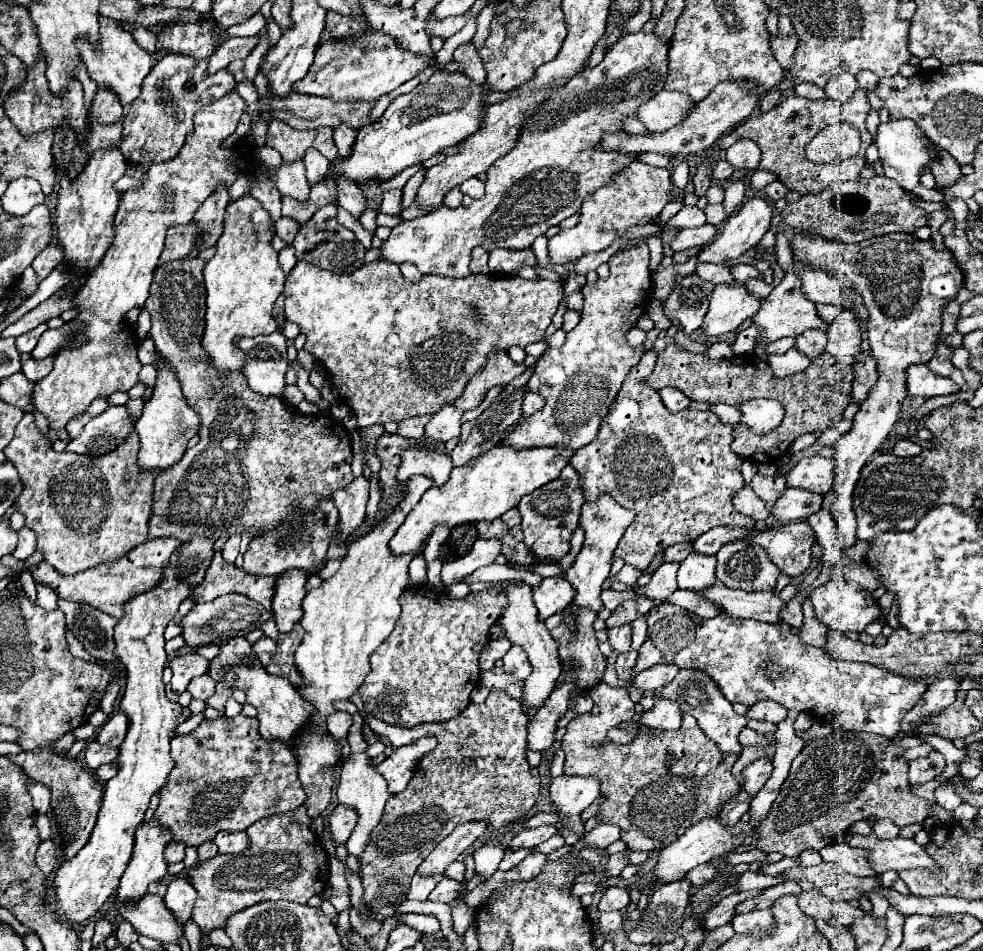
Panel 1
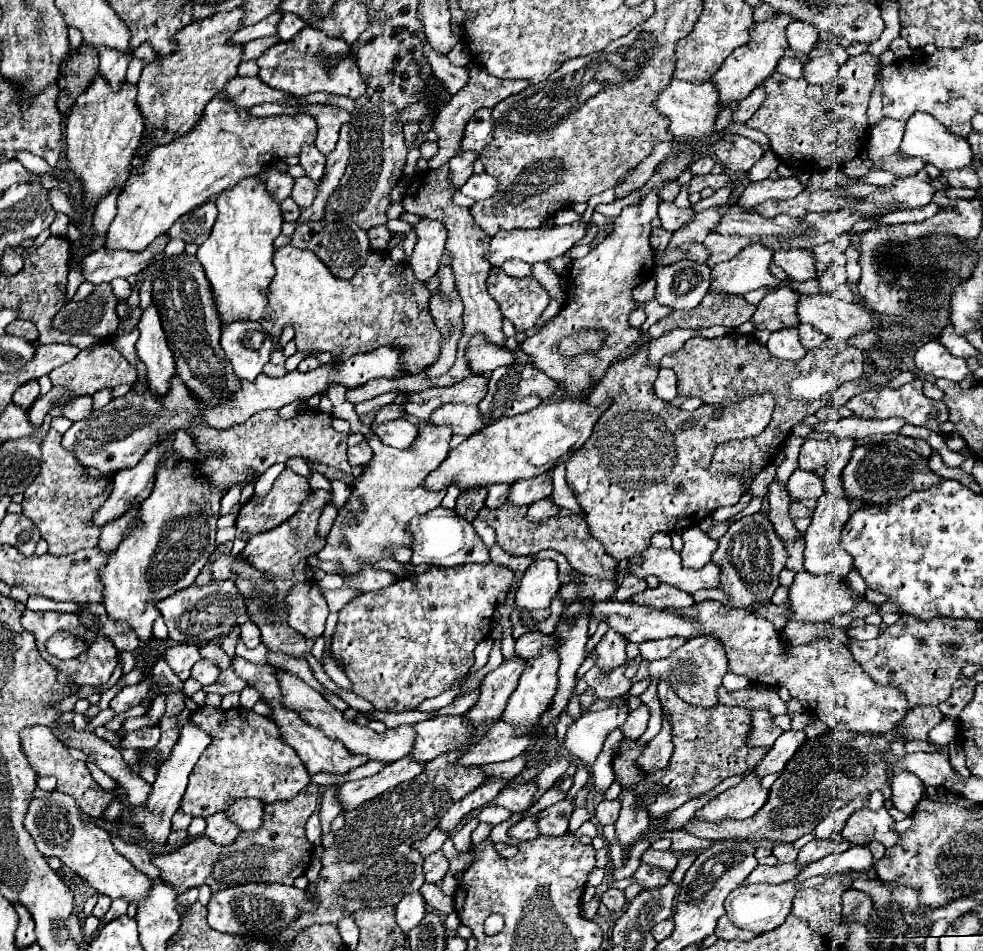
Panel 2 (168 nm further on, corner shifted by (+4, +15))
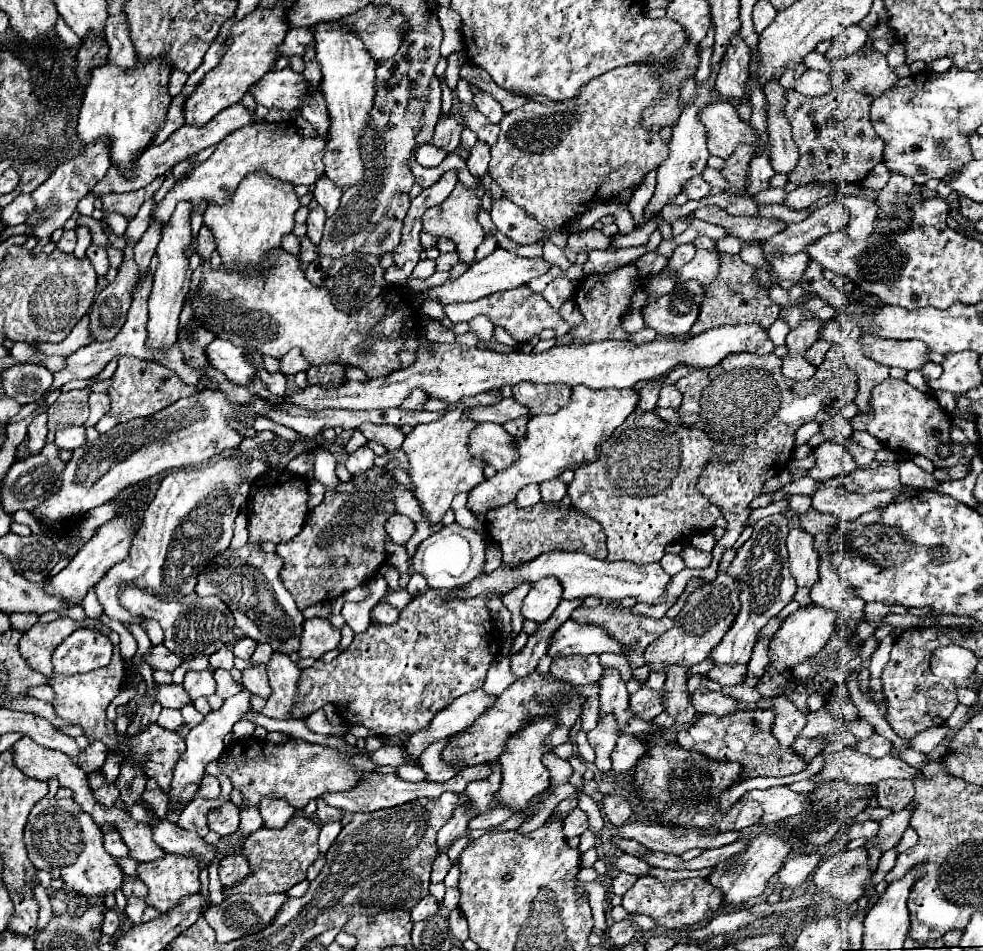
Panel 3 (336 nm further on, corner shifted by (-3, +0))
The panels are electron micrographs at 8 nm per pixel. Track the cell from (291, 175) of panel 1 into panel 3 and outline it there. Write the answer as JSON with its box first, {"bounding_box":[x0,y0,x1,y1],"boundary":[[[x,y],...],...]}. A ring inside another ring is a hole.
{"bounding_box":[307,207,325,245],"boundary":[[[321,207],[313,209],[309,213],[309,219],[307,219],[307,237],[319,245],[321,241],[321,233],[323,233],[323,225],[325,225],[325,211]]]}

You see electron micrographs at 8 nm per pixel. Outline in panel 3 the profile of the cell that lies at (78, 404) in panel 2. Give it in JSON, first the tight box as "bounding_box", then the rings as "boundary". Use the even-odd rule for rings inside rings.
{"bounding_box":[55,427,85,449],"boundary":[[[69,427],[69,429],[61,429],[55,435],[55,443],[61,449],[77,449],[85,443],[85,427]]]}

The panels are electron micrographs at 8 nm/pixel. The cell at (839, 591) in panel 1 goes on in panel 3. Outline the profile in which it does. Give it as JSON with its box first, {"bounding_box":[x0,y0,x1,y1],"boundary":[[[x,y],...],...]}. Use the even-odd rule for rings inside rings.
{"bounding_box":[769,605,835,673],"boundary":[[[809,605],[805,609],[797,609],[795,613],[791,613],[779,627],[779,631],[771,637],[771,653],[769,653],[769,669],[783,673],[785,669],[793,669],[797,665],[801,665],[803,661],[807,661],[809,657],[813,657],[815,653],[821,651],[821,647],[825,647],[825,643],[829,641],[829,637],[833,635],[835,629],[835,613],[821,609],[819,605]]]}

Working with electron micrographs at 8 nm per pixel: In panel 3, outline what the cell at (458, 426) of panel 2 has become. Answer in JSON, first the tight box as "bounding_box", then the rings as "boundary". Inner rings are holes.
{"bounding_box":[469,423,519,471],"boundary":[[[479,423],[473,429],[469,451],[473,455],[481,455],[497,471],[511,467],[519,459],[517,441],[501,425],[495,423]]]}

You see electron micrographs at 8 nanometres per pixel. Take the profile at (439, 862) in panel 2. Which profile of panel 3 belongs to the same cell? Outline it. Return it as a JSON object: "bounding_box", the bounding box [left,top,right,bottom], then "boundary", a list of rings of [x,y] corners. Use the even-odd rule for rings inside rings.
{"bounding_box":[431,853,451,883],"boundary":[[[439,853],[433,861],[433,873],[431,873],[431,881],[433,883],[441,883],[445,879],[445,875],[451,869],[451,859],[447,857],[447,853]]]}

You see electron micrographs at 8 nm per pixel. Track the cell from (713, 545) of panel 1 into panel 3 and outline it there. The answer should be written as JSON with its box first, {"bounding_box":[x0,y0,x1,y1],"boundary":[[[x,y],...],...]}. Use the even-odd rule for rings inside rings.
{"bounding_box":[800,508,839,535],"boundary":[[[813,508],[800,516],[801,528],[812,535],[829,531],[837,523],[839,523],[839,519],[835,515],[825,515],[825,513],[819,513],[819,511],[815,511]]]}

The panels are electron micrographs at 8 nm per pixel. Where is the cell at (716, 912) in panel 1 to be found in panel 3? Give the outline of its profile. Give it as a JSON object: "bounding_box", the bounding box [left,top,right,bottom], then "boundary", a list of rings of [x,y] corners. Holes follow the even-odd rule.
{"bounding_box":[813,847,873,905],"boundary":[[[859,847],[823,861],[813,875],[813,881],[817,889],[853,905],[863,895],[863,887],[871,877],[873,871],[869,867],[867,849]]]}

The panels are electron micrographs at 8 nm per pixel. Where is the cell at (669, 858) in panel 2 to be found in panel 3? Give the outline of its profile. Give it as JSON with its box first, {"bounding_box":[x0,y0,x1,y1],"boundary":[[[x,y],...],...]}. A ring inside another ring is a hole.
{"bounding_box":[615,853,651,875],"boundary":[[[623,853],[615,859],[615,867],[621,871],[621,873],[633,873],[633,875],[645,875],[651,865],[647,865],[645,861],[629,855],[629,853]]]}

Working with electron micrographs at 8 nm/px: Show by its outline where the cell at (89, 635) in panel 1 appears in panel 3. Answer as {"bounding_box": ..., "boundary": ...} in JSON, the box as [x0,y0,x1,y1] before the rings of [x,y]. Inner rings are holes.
{"bounding_box":[145,645,183,671],"boundary":[[[155,645],[147,655],[145,659],[151,663],[153,669],[161,669],[161,671],[175,671],[181,663],[183,663],[183,657],[171,653],[167,647],[163,645]]]}

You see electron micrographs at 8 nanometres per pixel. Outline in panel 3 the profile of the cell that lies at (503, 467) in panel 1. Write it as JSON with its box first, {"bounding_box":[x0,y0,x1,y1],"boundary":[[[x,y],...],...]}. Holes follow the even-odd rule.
{"bounding_box":[515,385,639,487],"boundary":[[[581,385],[573,387],[571,397],[571,405],[563,407],[563,411],[553,415],[535,415],[529,419],[531,427],[527,423],[527,437],[519,439],[525,443],[519,443],[521,457],[515,463],[519,487],[555,479],[569,467],[581,467],[595,461],[603,441],[613,435],[613,431],[635,411],[639,403],[637,389],[589,389]]]}

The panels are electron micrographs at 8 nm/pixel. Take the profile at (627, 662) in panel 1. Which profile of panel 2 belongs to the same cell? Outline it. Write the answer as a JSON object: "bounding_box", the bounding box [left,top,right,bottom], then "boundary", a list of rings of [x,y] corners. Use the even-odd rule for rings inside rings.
{"bounding_box":[584,656,642,698],"boundary":[[[640,656],[624,662],[618,668],[612,670],[604,670],[600,666],[592,666],[584,680],[588,682],[588,686],[596,692],[596,698],[612,698],[612,696],[626,696],[628,690],[632,688],[632,680],[626,676],[626,668],[628,666],[638,666],[642,662]]]}

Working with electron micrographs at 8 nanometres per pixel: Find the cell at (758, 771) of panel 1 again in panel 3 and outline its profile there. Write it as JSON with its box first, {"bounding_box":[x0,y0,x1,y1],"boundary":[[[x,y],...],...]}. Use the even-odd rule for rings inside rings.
{"bounding_box":[773,695,807,747],"boundary":[[[785,695],[773,699],[773,711],[775,711],[773,735],[783,747],[793,745],[799,731],[807,725],[807,715],[801,713]]]}

